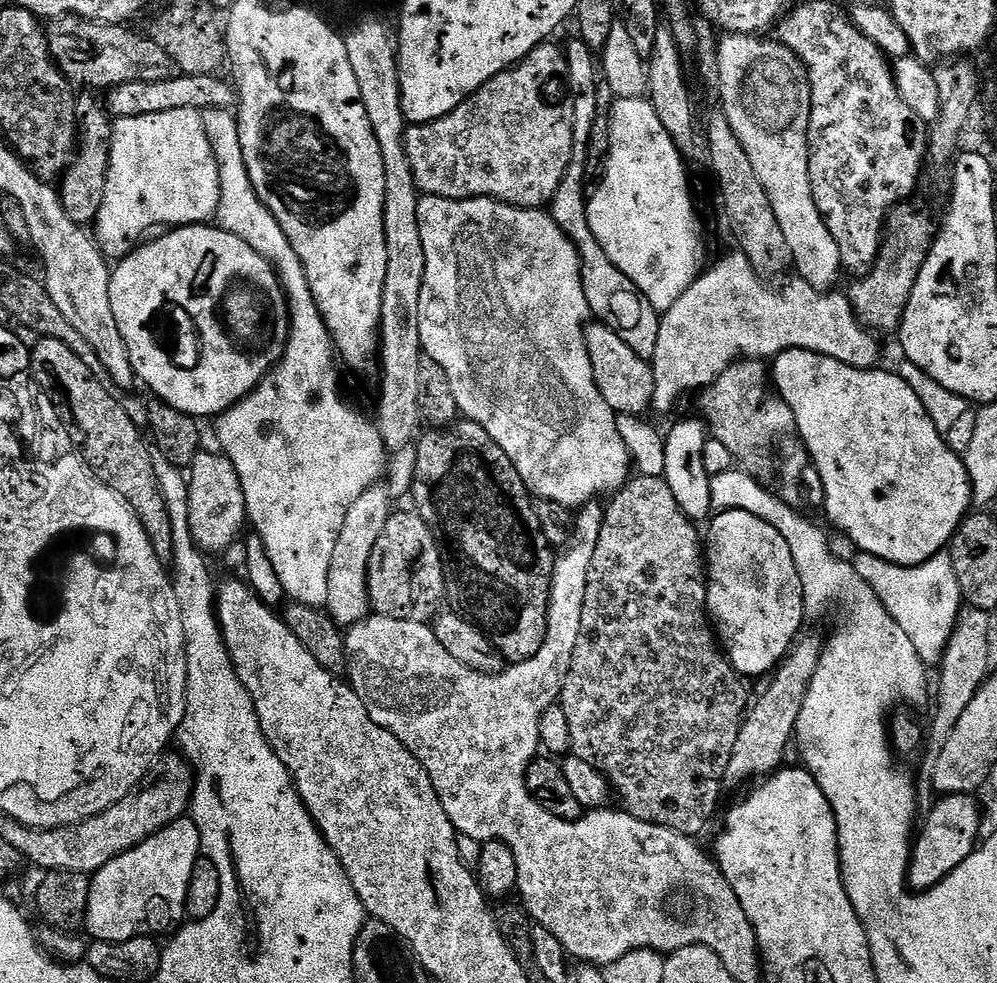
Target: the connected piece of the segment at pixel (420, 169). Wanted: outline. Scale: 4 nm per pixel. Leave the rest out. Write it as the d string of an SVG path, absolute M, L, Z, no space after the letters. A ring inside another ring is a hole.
M545 42L539 44L535 50L518 64L513 64L505 72L500 72L490 82L473 92L467 100L462 101L453 112L446 114L441 120L432 124L414 124L404 133L405 154L408 156L409 164L416 179L416 187L425 196L441 196L447 200L472 200L476 196L488 196L492 200L500 200L504 204L513 204L515 208L539 208L551 205L559 184L563 182L570 166L572 147L574 146L574 102L568 91L567 58L565 49L559 44Z

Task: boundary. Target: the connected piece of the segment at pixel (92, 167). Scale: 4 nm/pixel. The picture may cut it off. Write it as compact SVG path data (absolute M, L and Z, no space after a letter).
M84 94L76 101L76 118L78 121L78 151L75 153L71 164L64 170L64 175L58 181L58 191L60 201L64 204L64 210L68 217L75 224L88 226L95 221L98 210L102 206L102 198L106 190L106 182L108 181L108 155L110 154L110 146L112 145L112 124L110 116L102 107L101 101L95 100L95 95Z

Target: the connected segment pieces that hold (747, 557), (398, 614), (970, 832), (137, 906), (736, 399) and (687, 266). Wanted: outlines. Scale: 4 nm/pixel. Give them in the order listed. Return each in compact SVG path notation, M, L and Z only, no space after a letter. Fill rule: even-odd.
M720 510L715 515L708 528L708 536L706 532L706 612L724 655L737 673L744 678L767 677L791 651L801 635L800 627L806 621L798 566L794 566L794 554L790 554L786 538L782 538L782 534L778 534L778 530L762 518L746 514L746 510Z
M412 512L392 514L378 542L374 543L368 566L368 598L375 615L428 624L446 600L446 560L440 557L436 533L423 516Z
M943 795L937 800L926 818L922 834L919 833L913 843L908 866L908 885L913 893L926 892L948 877L976 850L980 840L980 812L971 795Z
M181 818L158 830L138 846L118 854L106 866L102 866L91 877L88 906L85 910L83 927L88 928L93 941L126 942L139 936L153 937L160 928L168 927L172 921L181 923L185 919L184 904L187 902L184 884L187 884L188 871L197 868L194 857L200 852L200 835L196 823L191 818Z
M737 360L735 364L730 365L728 369L719 376L719 378L713 382L713 384L709 384L707 388L703 389L699 393L700 396L700 412L699 415L703 417L705 421L710 425L710 436L717 440L718 443L721 444L722 447L725 448L726 451L729 452L730 455L736 456L736 460L741 469L747 472L748 475L754 477L755 480L760 481L761 484L765 486L772 486L772 483L775 482L775 487L778 489L779 495L783 497L785 501L792 502L795 501L795 496L800 492L800 475L803 474L804 471L809 471L810 468L810 457L808 454L807 448L804 447L804 441L800 438L800 431L796 428L796 419L794 418L794 414L790 410L790 406L786 403L782 397L777 394L775 391L770 390L770 372L767 367L765 367L763 363L759 360Z
M637 98L635 100L617 99L616 105L612 108L612 133L608 136L608 165L604 168L604 181L596 188L596 193L591 193L590 199L587 201L588 222L590 230L593 231L594 238L597 239L599 246L605 251L606 258L614 264L615 267L626 278L633 283L636 291L642 297L643 303L659 314L666 313L670 310L670 306L674 306L674 302L678 302L678 298L682 298L682 294L686 294L686 290L691 286L696 277L702 271L700 259L704 256L704 240L700 232L690 186L688 184L688 174L686 166L682 160L683 153L677 148L672 140L672 135L666 130L666 126L662 126L662 118L658 118L658 114L654 110L651 99Z

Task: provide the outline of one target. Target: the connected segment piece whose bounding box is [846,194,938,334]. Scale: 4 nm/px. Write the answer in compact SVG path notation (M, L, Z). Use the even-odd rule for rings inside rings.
M913 195L911 200L901 201L891 209L885 220L885 233L881 237L879 253L876 255L871 270L857 279L860 281L852 285L850 290L847 289L846 295L860 320L860 324L869 331L881 334L880 332L895 333L899 329L919 272L921 272L932 248L938 226L932 220L934 212L929 200L920 195Z

